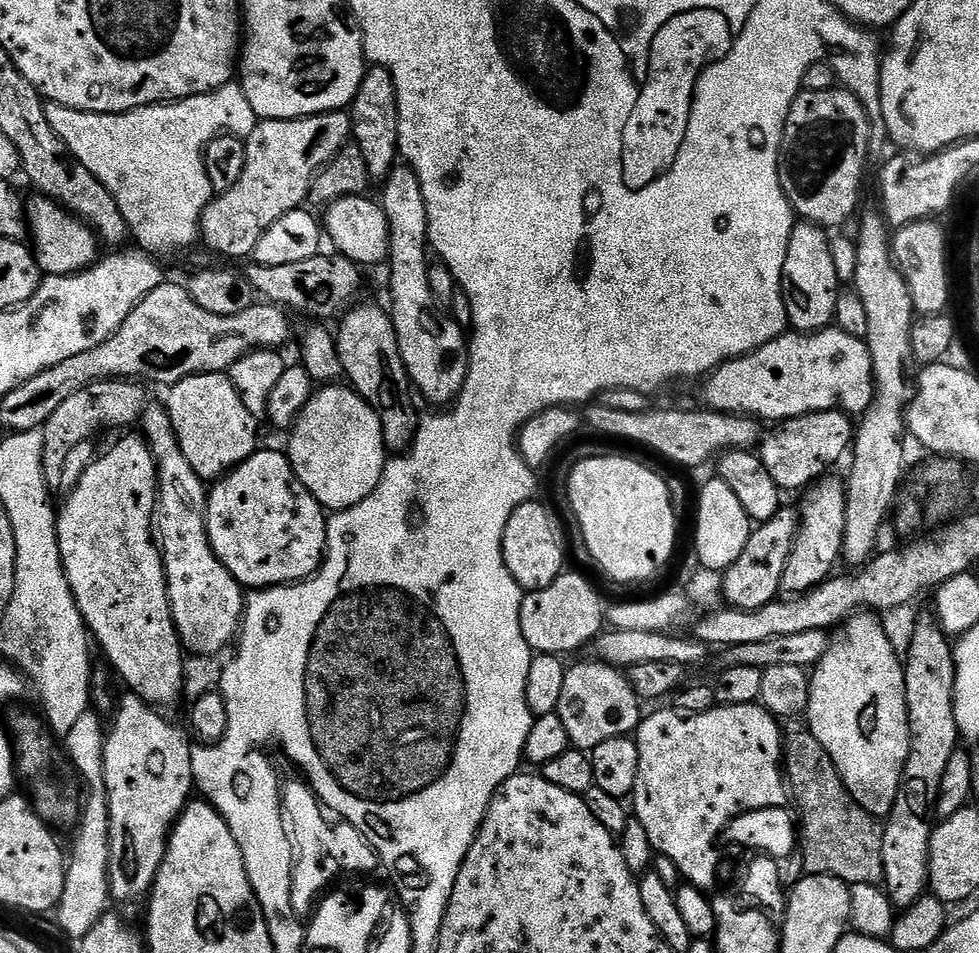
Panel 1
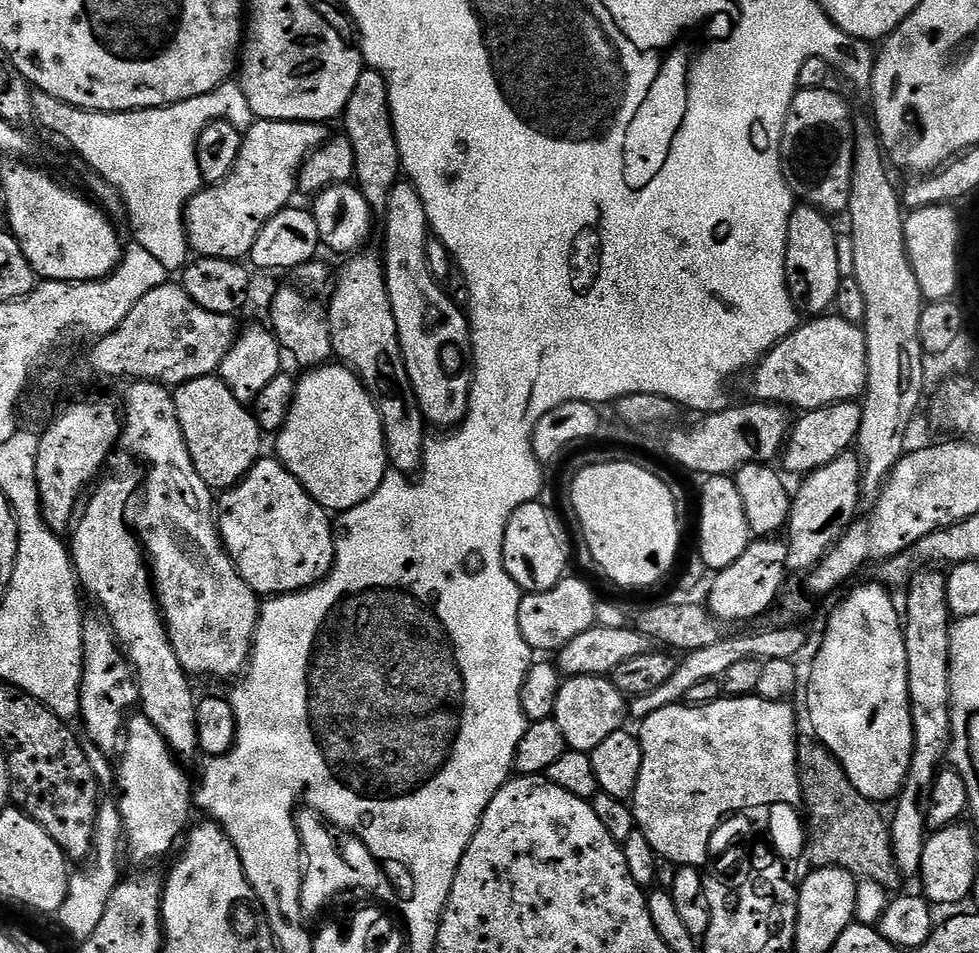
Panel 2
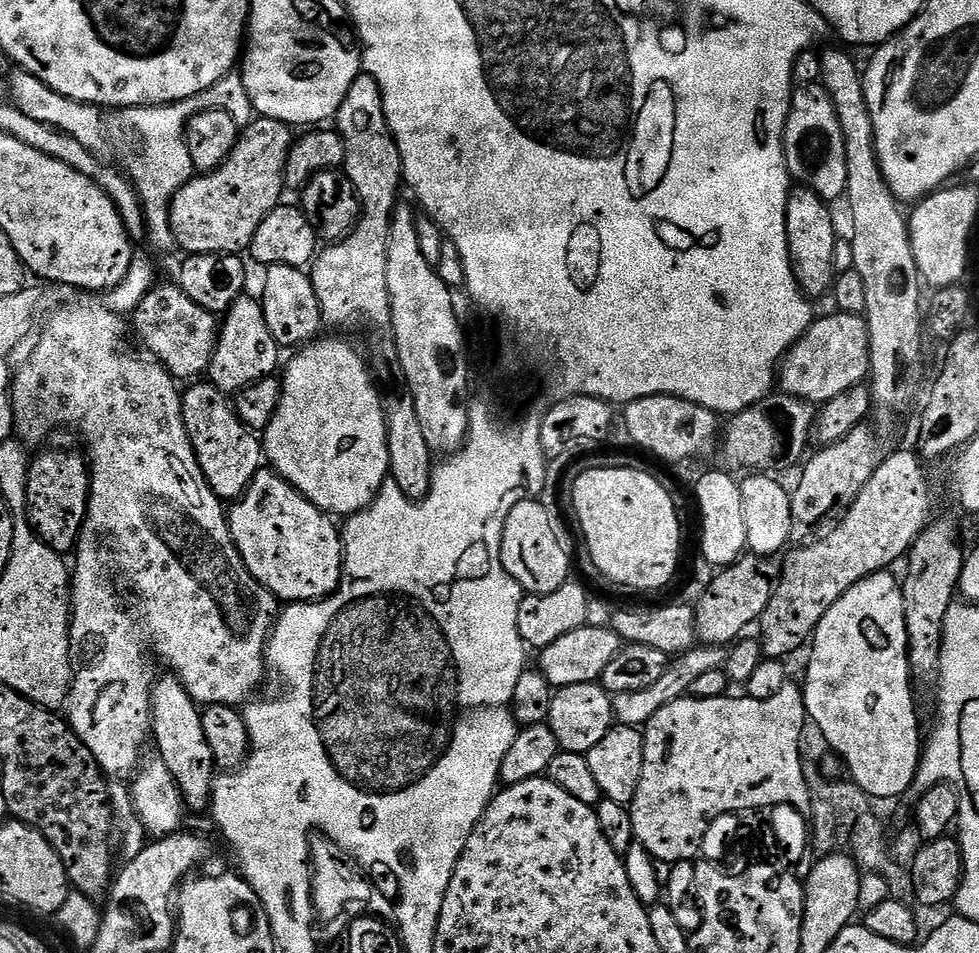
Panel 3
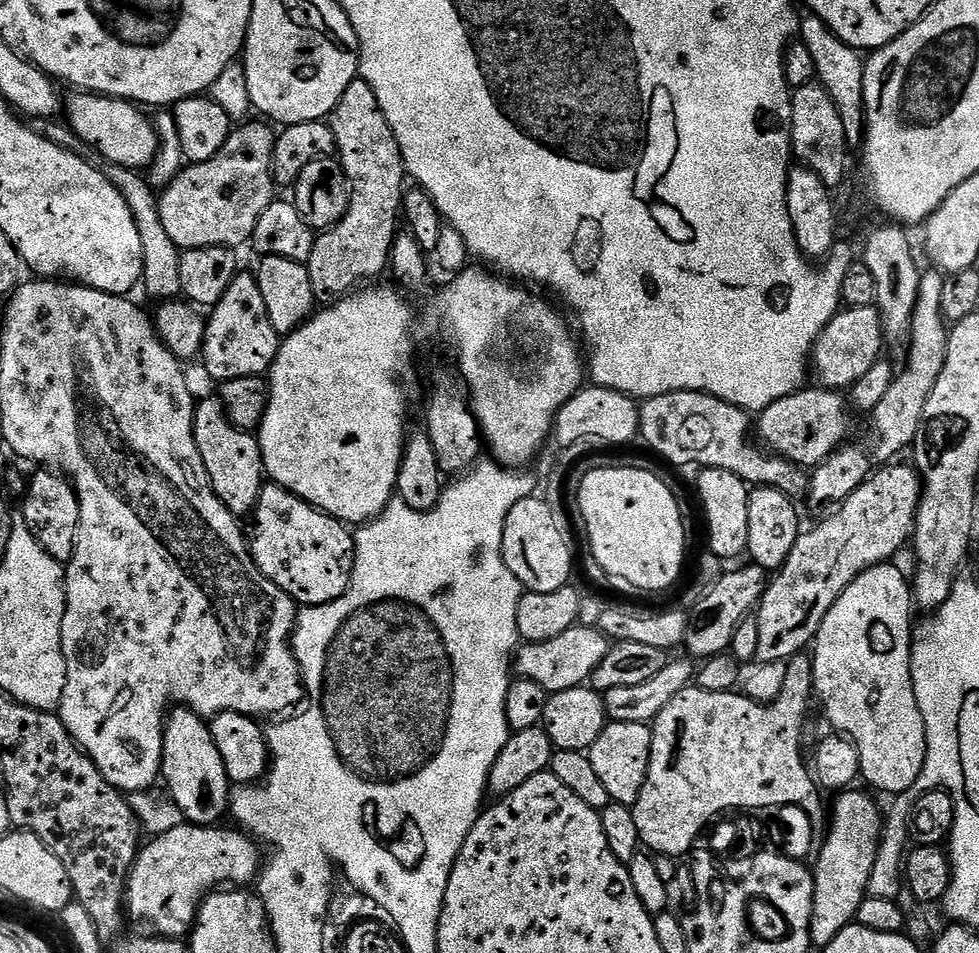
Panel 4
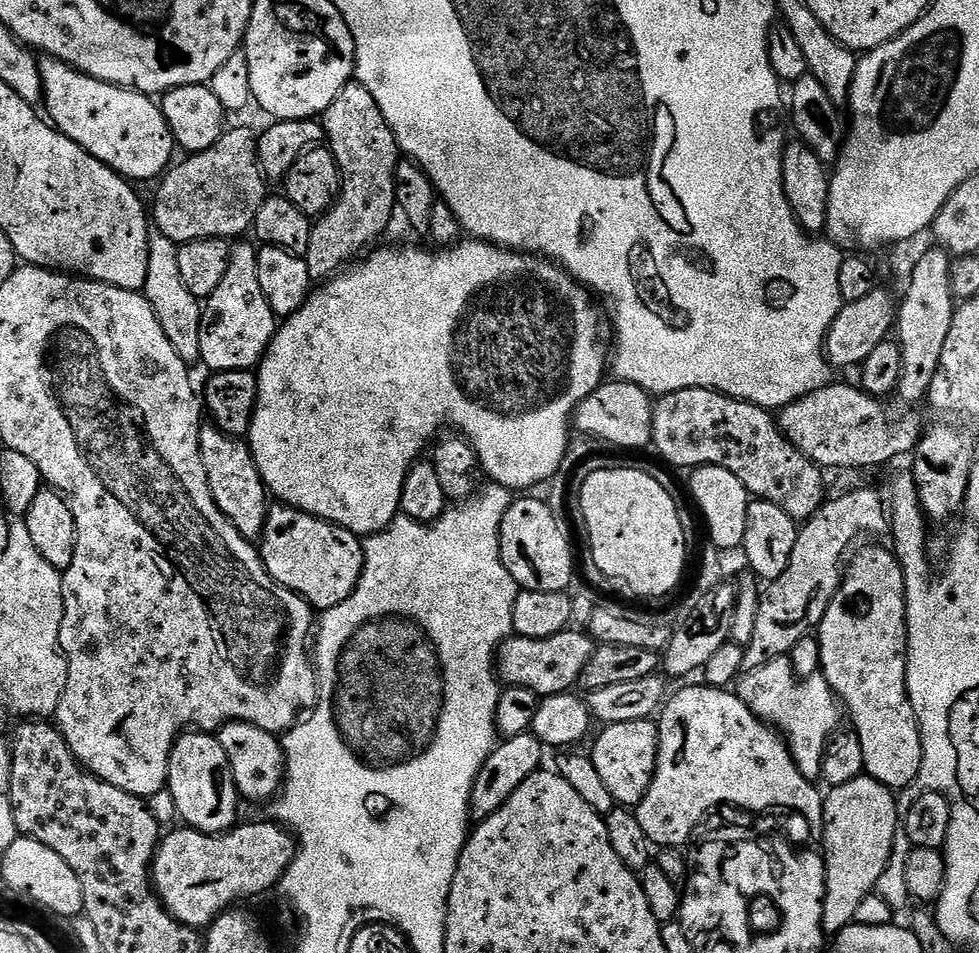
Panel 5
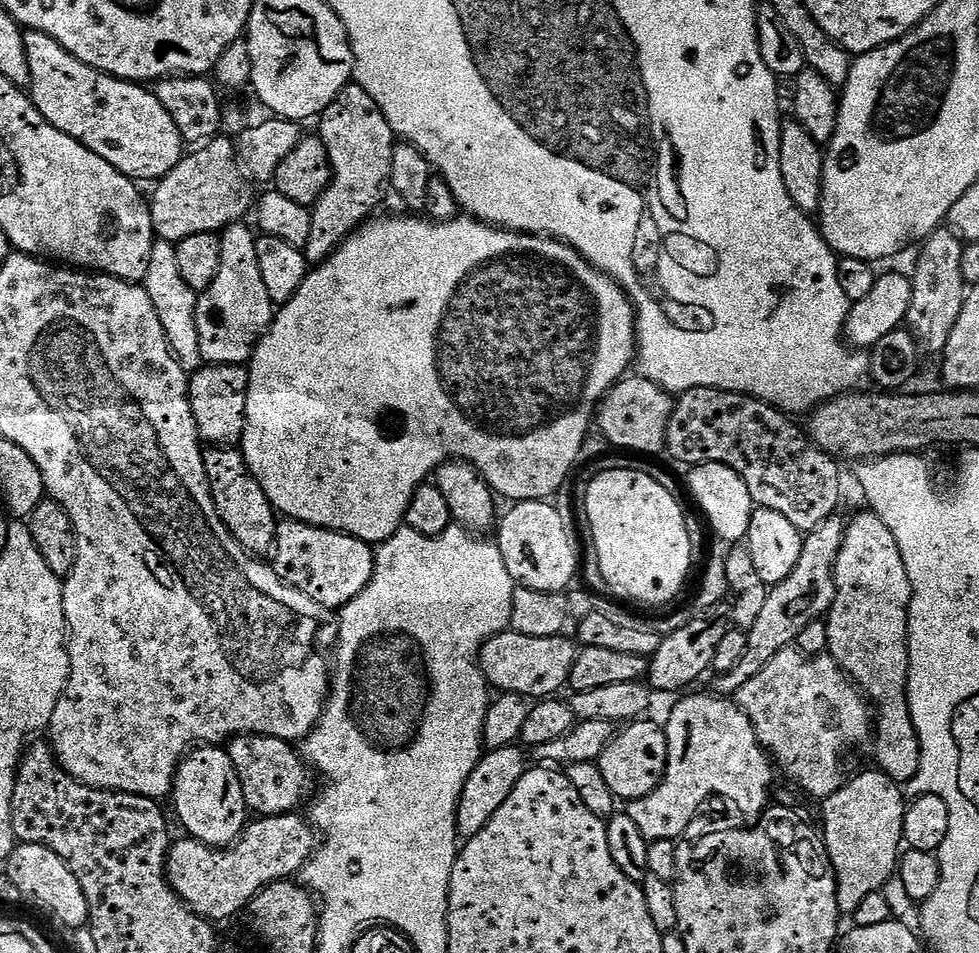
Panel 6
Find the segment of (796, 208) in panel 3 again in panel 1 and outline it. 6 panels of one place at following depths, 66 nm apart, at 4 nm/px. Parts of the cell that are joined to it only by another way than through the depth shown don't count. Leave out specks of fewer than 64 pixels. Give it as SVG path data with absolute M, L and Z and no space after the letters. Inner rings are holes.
M807 222L797 223L790 234L790 246L786 250L784 263L784 305L789 325L801 334L827 328L836 318L835 303L838 302L842 284L828 236L829 233L819 224Z

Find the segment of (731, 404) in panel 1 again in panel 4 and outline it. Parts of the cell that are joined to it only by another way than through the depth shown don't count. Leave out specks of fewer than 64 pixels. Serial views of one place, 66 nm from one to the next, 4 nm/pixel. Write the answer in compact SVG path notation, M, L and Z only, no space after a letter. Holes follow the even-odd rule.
M873 305L845 307L820 331L810 357L811 367L821 385L829 390L848 390L881 359L882 329L880 311Z

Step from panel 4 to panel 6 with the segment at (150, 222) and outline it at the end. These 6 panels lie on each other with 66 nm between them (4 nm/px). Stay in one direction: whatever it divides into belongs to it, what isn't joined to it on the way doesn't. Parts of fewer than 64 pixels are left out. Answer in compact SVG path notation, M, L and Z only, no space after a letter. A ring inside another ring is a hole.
M157 239L150 250L150 267L146 270L146 278L142 281L146 294L150 294L150 302L154 302L154 310L158 310L158 322L162 322L162 330L166 330L168 344L176 356L177 362L186 373L197 372L204 364L202 350L198 346L198 322L196 321L196 297L198 293L186 286L178 267L178 254L175 243L171 240Z

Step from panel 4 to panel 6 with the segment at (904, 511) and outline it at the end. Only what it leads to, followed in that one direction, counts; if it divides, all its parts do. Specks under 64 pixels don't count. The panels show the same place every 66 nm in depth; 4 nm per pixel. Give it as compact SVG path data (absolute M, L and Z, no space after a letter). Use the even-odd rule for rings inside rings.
M834 515L804 536L798 566L794 566L794 571L787 578L782 578L782 582L769 587L766 603L758 614L758 622L747 629L748 645L746 654L742 654L742 662L738 662L732 672L723 673L717 679L720 681L717 682L715 691L719 695L725 698L735 697L739 688L746 686L746 682L750 682L754 674L762 671L770 658L774 658L774 654L778 654L783 648L793 647L798 634L802 634L802 630L806 630L810 622L827 617L836 597L836 559L846 527L845 521L840 519L839 515Z

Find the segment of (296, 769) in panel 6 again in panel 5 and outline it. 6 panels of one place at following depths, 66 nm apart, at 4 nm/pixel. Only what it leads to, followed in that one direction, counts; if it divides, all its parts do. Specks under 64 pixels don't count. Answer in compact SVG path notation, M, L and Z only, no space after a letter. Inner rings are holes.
M229 720L219 729L218 739L222 750L226 750L226 758L230 758L230 770L234 774L236 789L241 797L245 801L253 800L256 804L263 800L275 801L286 779L284 746L277 733L267 732L241 720Z

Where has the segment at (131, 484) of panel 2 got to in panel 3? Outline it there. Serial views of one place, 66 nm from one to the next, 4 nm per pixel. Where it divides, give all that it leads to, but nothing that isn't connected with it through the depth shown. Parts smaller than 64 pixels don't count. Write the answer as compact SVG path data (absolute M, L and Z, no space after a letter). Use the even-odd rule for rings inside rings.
M165 674L157 679L152 685L152 730L154 744L160 747L158 758L163 761L170 774L174 774L174 782L180 788L180 793L184 796L185 805L196 812L200 812L209 807L212 802L212 788L216 784L218 769L216 759L210 750L210 742L206 742L206 730L202 730L201 709L196 701L190 698L190 694L182 686L182 682L177 676Z

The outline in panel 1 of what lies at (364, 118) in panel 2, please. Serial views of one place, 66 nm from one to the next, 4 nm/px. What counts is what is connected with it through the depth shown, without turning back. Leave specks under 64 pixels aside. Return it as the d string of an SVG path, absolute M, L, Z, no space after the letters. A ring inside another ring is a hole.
M369 67L358 86L358 94L350 105L352 117L351 139L362 150L366 158L369 177L380 182L392 171L398 160L398 110L396 109L396 87L390 70ZM396 160L396 161L395 161Z

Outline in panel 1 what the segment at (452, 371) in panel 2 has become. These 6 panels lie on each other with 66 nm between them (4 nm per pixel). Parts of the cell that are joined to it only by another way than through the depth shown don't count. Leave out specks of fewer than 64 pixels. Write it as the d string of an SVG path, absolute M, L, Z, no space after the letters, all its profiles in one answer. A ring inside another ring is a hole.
M407 166L393 167L383 181L384 193L378 203L388 223L388 284L392 287L392 325L398 338L398 350L408 371L411 387L421 392L432 406L448 406L464 389L468 373L466 332L451 315L444 316L431 292L428 270L430 248L426 198L422 198L422 182Z

